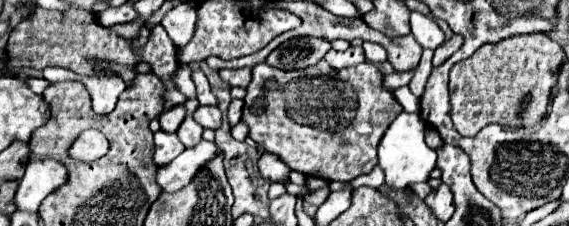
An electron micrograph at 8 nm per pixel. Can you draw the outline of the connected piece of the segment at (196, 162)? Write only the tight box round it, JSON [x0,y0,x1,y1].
[158,140,218,192]

